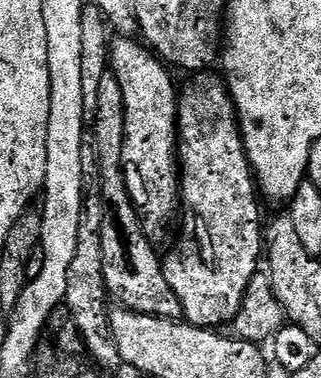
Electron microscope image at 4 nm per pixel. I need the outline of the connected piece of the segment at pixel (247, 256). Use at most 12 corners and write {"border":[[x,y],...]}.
{"border":[[225,83],[181,89],[184,236],[163,272],[185,321],[237,317],[264,256]]}

